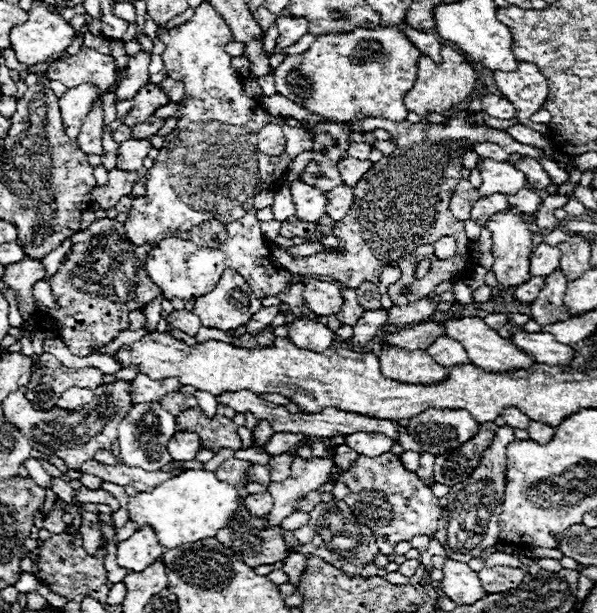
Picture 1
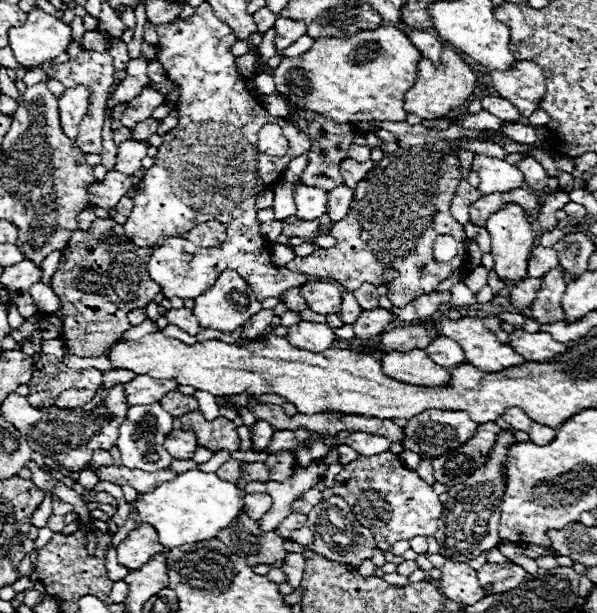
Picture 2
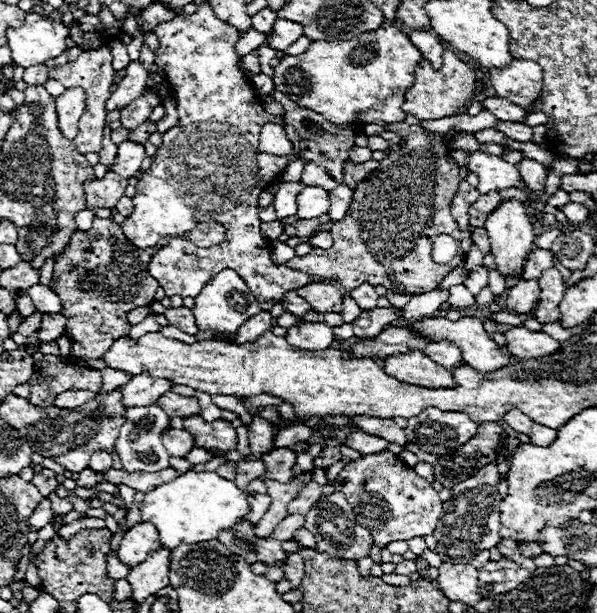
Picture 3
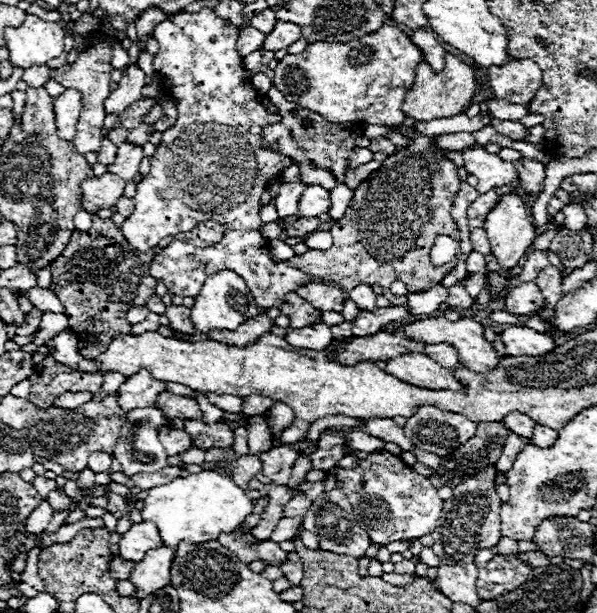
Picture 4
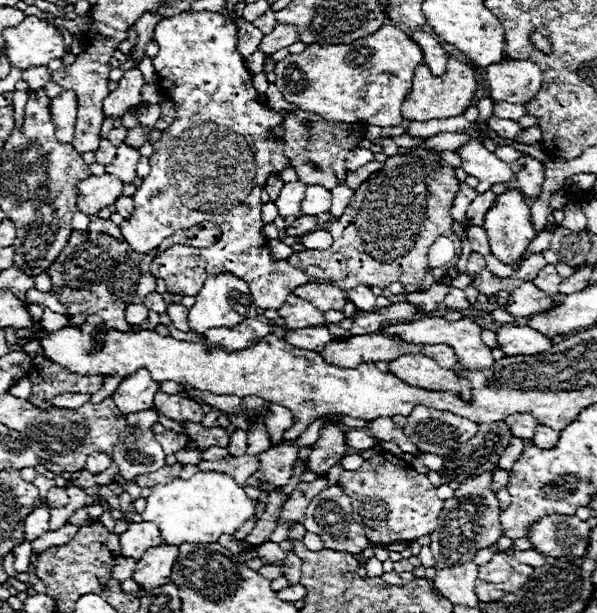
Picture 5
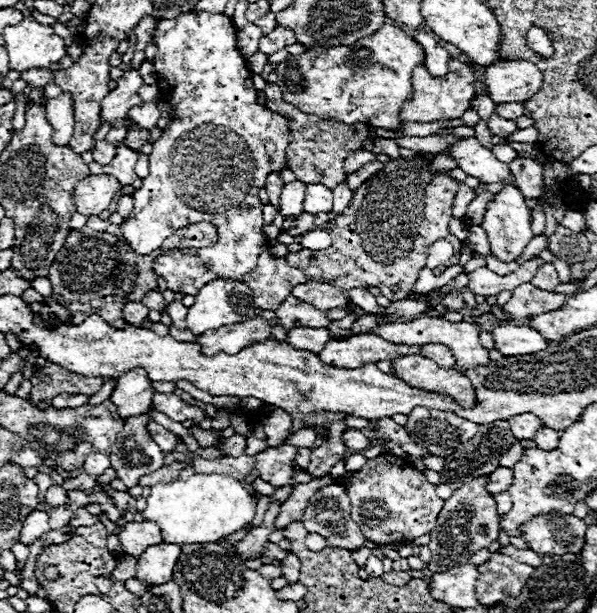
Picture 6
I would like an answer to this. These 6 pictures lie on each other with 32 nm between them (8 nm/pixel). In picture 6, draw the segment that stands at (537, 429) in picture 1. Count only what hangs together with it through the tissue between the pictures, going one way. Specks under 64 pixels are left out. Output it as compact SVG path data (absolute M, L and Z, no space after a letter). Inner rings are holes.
M540 428L536 432L536 436L534 436L534 442L536 442L536 446L540 450L552 450L552 448L556 448L558 440L560 440L560 432L556 432L552 428Z

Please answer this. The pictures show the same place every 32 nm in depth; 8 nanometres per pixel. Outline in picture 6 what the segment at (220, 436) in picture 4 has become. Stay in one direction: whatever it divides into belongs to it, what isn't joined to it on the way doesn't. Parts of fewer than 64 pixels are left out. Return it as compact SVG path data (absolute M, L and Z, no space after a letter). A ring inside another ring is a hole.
M198 424L190 428L190 434L196 438L198 446L200 448L210 448L210 446L220 446L224 440L218 440L220 438L220 432L214 432L214 430L202 430Z

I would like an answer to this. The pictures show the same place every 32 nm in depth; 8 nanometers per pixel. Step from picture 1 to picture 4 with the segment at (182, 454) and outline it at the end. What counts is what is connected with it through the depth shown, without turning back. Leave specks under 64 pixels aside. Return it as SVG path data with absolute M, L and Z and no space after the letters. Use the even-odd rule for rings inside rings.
M162 428L160 430L160 442L164 444L168 456L178 456L178 454L192 448L190 434L184 430L176 430L176 428Z

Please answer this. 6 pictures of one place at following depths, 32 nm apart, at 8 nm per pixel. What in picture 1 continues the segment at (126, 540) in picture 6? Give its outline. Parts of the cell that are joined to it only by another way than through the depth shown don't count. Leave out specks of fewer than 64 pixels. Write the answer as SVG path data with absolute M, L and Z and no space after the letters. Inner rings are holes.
M144 526L136 530L128 540L118 544L118 566L128 572L142 572L150 564L154 564L166 552L164 546L158 544L152 528Z

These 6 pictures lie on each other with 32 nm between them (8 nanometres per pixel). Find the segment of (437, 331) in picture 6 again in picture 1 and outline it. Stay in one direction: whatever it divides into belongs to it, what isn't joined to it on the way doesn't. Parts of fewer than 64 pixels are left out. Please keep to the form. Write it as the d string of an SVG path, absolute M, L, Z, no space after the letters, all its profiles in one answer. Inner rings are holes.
M460 318L460 320L446 320L446 334L460 340L460 344L464 344L468 358L472 360L474 366L484 368L486 372L512 372L512 370L520 370L520 368L530 368L532 364L536 364L534 356L528 356L526 352L522 352L512 338L502 338L494 328L490 328L488 324L484 324L482 318Z

